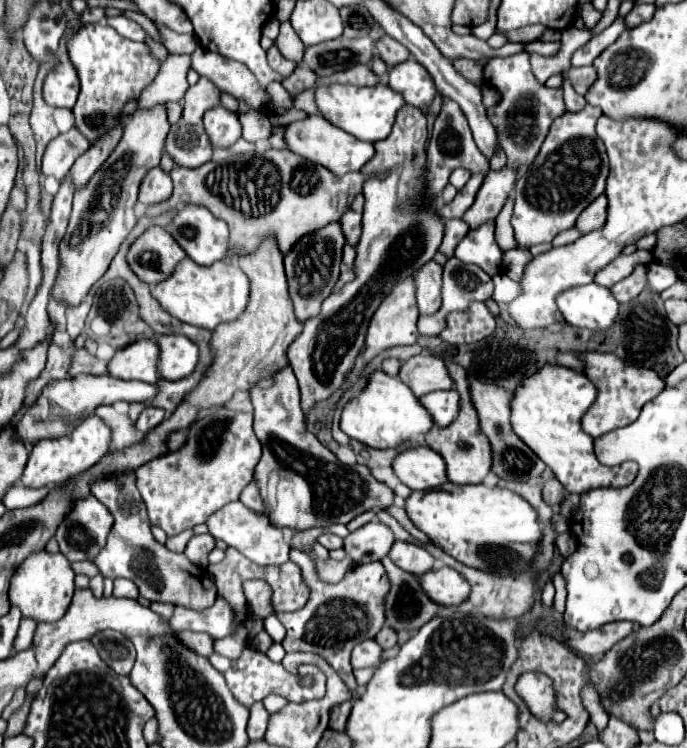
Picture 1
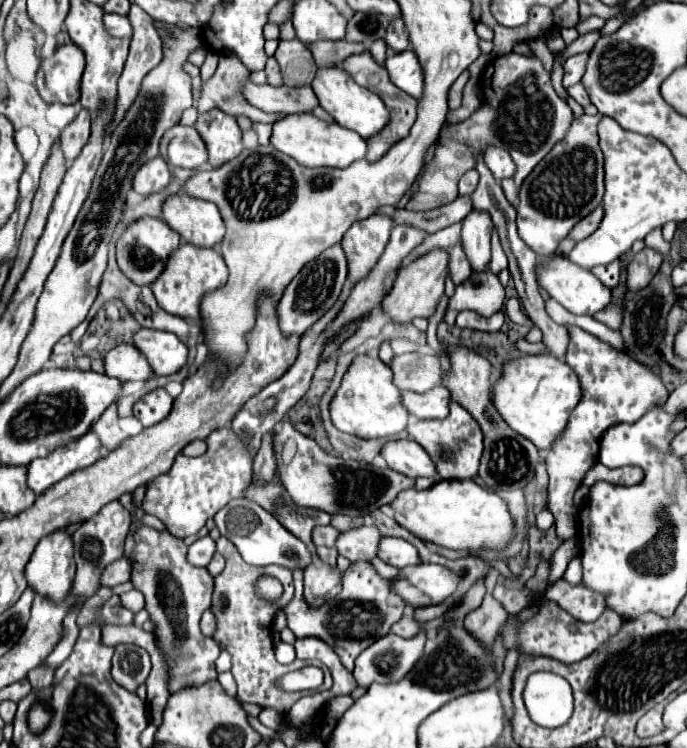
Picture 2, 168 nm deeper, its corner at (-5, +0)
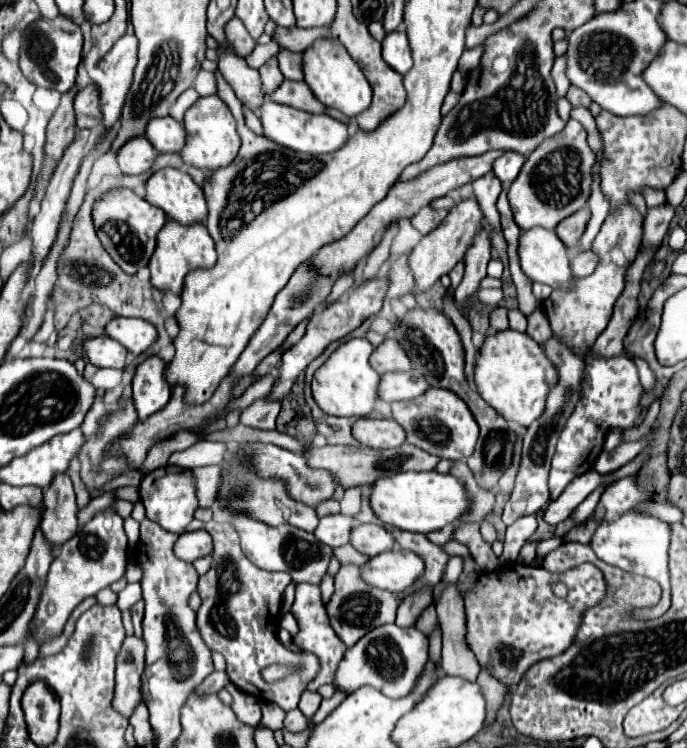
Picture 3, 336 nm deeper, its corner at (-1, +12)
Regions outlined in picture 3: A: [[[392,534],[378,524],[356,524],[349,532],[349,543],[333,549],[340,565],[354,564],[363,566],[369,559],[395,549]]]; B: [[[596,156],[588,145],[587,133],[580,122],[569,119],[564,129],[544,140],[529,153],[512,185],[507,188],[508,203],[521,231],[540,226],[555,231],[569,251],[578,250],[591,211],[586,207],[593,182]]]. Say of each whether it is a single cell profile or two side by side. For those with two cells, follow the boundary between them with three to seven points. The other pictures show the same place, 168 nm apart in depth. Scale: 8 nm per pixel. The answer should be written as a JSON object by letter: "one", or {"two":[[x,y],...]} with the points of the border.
{"A":{"two":[[348,543],[359,552],[369,558]]},"B":{"two":[[586,207],[565,217],[555,227],[555,230]]}}

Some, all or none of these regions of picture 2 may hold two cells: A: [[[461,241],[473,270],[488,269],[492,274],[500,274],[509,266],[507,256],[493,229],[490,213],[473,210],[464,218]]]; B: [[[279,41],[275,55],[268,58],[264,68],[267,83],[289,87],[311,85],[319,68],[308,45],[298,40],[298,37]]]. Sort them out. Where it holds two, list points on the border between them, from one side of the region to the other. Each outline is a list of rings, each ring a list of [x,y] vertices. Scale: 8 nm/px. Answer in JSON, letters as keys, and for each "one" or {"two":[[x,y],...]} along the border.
{"A":{"two":[[493,230],[490,236],[487,268]]},"B":{"two":[[275,55],[275,60],[282,74],[283,84]]}}

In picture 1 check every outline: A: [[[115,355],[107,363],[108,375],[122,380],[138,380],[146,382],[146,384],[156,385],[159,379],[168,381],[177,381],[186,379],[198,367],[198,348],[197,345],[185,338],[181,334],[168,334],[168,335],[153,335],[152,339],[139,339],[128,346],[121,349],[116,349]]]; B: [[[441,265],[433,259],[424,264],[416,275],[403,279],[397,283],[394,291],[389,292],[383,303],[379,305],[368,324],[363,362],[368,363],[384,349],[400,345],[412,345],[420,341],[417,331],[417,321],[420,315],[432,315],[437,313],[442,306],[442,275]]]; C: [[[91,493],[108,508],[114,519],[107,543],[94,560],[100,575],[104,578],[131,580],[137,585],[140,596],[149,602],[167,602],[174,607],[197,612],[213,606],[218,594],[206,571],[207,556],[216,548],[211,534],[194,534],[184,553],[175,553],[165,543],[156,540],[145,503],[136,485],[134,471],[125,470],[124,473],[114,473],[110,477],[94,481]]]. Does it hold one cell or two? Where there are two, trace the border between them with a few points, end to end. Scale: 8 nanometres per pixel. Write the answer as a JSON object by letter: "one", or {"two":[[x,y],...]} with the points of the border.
{"A":{"two":[[152,339],[158,348],[157,372],[160,378]]},"B":{"two":[[414,275],[415,298],[420,314]]},"C":{"two":[[184,552],[184,555],[191,562],[205,569]]}}

